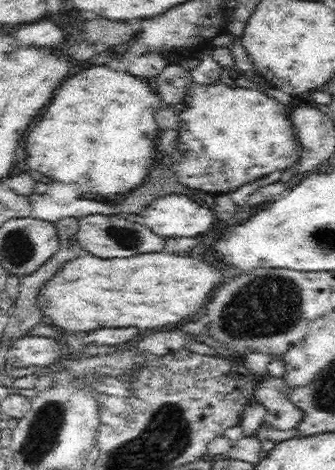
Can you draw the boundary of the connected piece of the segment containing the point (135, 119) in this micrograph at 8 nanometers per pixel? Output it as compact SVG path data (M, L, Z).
M94 66L80 70L76 76L62 80L54 90L50 104L46 106L40 120L32 122L24 134L24 162L28 168L56 180L56 182L86 182L92 192L112 192L112 190L130 190L138 186L150 166L152 158L152 140L156 138L156 126L152 122L152 112L164 105L150 90L148 79L140 80L126 72L110 70L106 66Z

